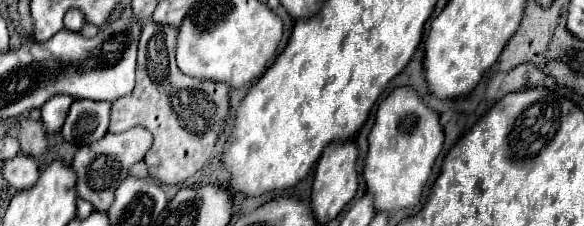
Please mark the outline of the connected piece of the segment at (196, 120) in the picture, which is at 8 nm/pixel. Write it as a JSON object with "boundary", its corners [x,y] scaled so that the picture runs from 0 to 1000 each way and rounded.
{"boundary":[[[253,88],[243,124],[236,195],[236,292],[233,292],[233,389],[223,425],[209,425],[192,460],[188,584],[216,584],[226,558],[253,566],[264,602],[260,655],[250,673],[250,735],[257,779],[277,814],[305,814],[332,779],[360,699],[377,602],[377,566],[387,540],[394,487],[394,381],[384,363],[360,363],[349,345],[318,336],[301,292],[301,159],[305,124],[267,106]]]}

